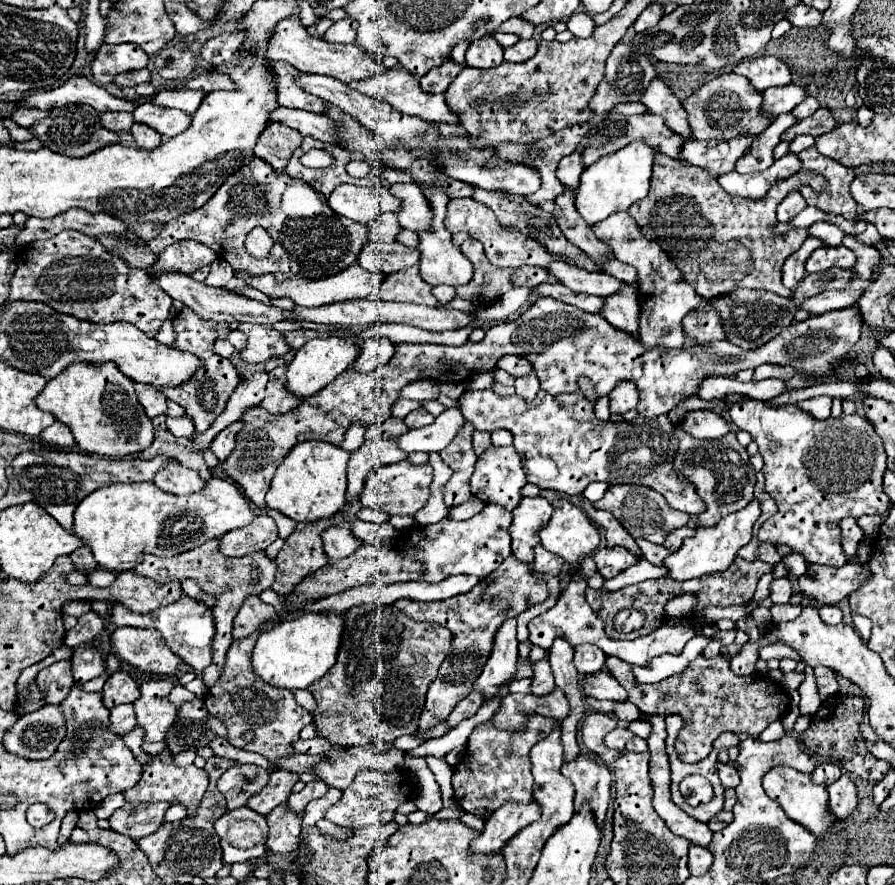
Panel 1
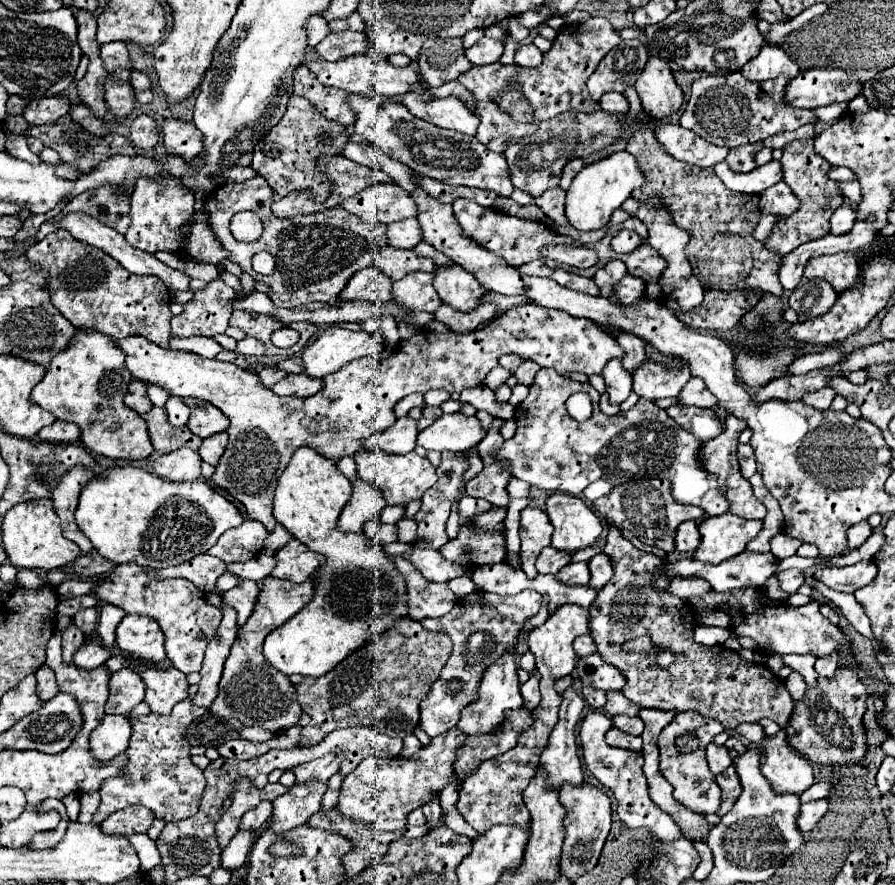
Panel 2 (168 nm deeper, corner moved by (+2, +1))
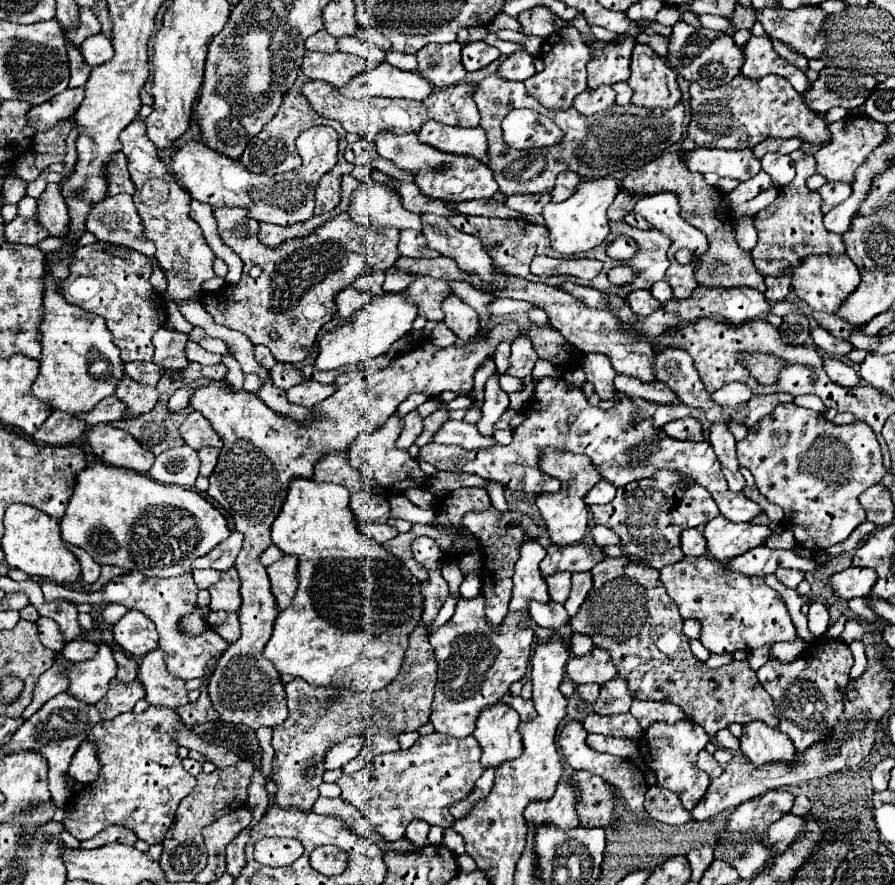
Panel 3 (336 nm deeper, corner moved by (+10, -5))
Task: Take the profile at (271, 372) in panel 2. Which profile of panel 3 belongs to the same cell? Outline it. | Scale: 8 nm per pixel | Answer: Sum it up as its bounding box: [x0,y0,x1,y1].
[269,362,305,390]

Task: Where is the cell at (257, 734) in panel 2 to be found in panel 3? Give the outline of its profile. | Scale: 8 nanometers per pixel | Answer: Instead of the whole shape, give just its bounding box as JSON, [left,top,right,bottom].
[325,734,369,770]

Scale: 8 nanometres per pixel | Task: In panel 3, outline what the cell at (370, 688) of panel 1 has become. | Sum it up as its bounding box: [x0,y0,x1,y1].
[269,628,437,810]

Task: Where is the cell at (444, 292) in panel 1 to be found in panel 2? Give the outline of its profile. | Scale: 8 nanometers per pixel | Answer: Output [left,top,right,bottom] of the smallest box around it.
[435,304,497,332]

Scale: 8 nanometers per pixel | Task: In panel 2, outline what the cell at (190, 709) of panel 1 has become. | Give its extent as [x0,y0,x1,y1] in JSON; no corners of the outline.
[93,698,207,824]

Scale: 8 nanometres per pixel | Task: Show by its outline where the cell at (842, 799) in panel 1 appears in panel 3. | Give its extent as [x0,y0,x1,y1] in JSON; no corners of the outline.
[765,814,805,854]

